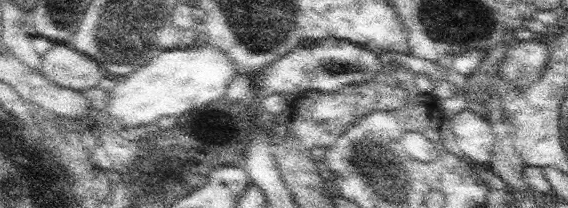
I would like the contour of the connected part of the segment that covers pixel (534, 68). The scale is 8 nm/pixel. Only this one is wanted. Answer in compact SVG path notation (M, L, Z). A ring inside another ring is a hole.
M544 35L537 40L517 40L506 48L506 56L500 69L505 80L513 82L521 90L537 80L545 69L549 55L549 47L543 39Z

